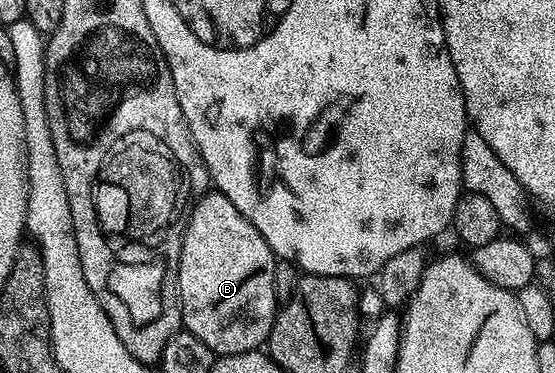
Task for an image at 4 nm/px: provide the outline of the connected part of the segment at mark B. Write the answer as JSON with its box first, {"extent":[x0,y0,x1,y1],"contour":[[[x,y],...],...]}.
{"extent":[178,191,280,357],"contour":[[[209,191],[195,199],[186,219],[186,232],[182,235],[178,259],[178,303],[182,306],[182,322],[185,331],[196,334],[204,346],[212,349],[215,357],[253,352],[269,341],[280,304],[274,294],[276,257],[268,242],[264,242],[260,230],[232,206],[225,194]]]}

